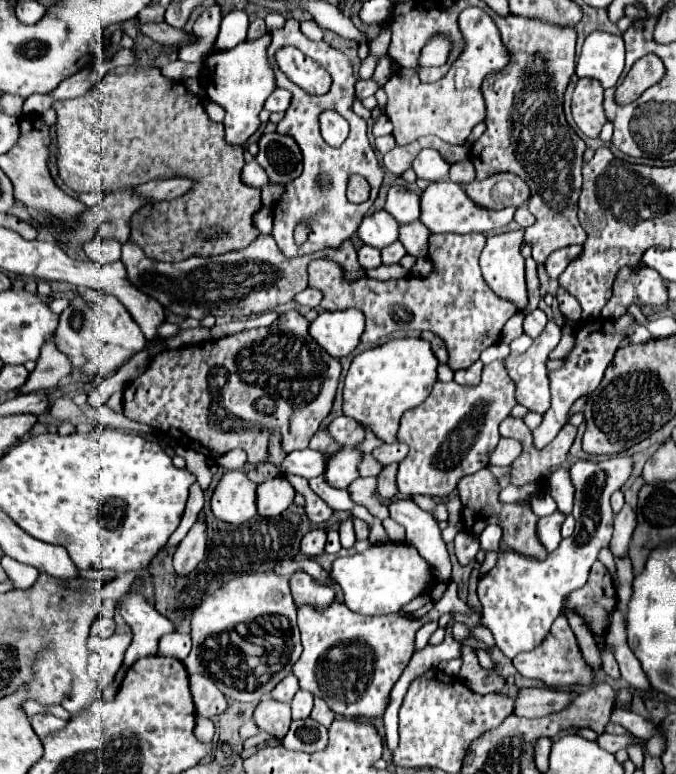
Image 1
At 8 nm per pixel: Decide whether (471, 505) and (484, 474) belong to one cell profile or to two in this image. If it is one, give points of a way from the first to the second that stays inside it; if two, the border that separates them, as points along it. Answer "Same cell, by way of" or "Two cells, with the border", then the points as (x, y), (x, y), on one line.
Same cell, by way of (472, 501)

